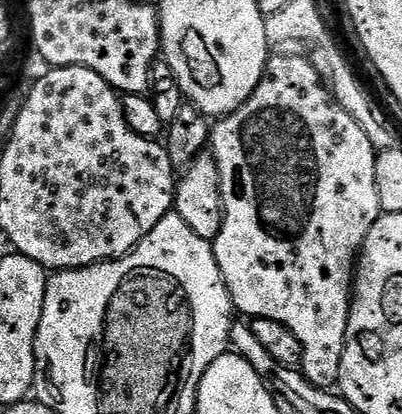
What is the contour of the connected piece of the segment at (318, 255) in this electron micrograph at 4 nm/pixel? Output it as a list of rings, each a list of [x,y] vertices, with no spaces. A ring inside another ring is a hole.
[[[270,55],[265,63],[265,73],[255,86],[251,98],[239,106],[237,112],[229,116],[220,117],[211,128],[211,151],[213,159],[217,162],[219,178],[221,179],[221,229],[216,238],[212,240],[215,262],[223,274],[223,282],[227,286],[229,296],[233,299],[233,307],[245,318],[271,318],[275,322],[283,322],[295,338],[303,346],[303,358],[299,371],[303,373],[316,388],[332,389],[341,379],[341,363],[343,362],[343,350],[347,338],[347,322],[349,321],[349,306],[351,293],[355,283],[355,265],[359,259],[361,247],[365,244],[367,234],[371,226],[383,215],[379,202],[379,190],[375,186],[375,162],[378,149],[374,148],[371,138],[343,110],[343,106],[337,103],[332,91],[321,81],[317,68],[305,56],[277,56]]]

